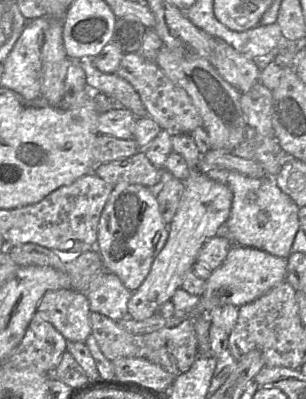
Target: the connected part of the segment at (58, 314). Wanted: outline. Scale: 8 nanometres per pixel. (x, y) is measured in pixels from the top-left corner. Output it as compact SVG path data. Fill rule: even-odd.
M72 289L47 291L38 303L37 312L68 341L85 342L92 334L86 294Z

